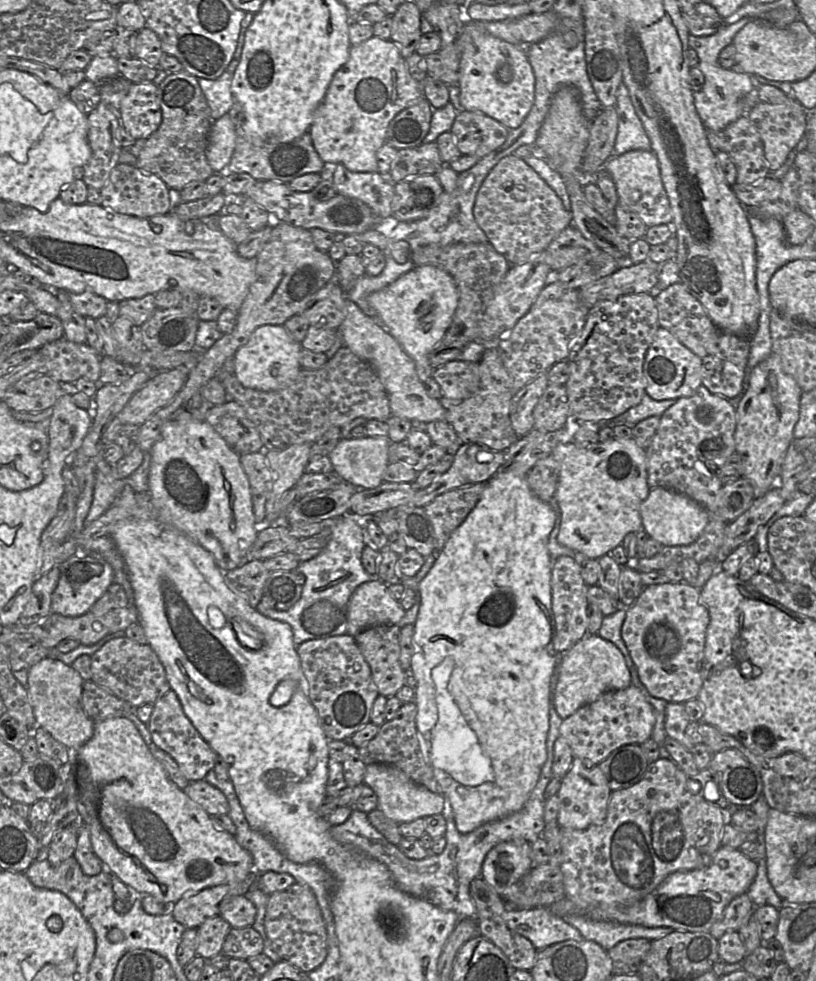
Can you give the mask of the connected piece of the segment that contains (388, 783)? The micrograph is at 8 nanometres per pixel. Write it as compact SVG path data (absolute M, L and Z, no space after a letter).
M382 763L365 767L363 784L375 792L378 799L377 809L395 823L407 823L419 818L442 814L445 797L416 784L399 768Z

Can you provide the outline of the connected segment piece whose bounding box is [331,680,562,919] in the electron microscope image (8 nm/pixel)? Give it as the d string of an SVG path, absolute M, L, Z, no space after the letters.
M551 680L549 686L549 730L546 740L547 759L541 769L540 777L534 789L532 790L527 801L519 811L514 812L506 817L488 822L476 828L472 832L466 834L461 834L457 830L453 815L450 816L446 820L447 827L446 827L446 832L444 834L444 837L446 839L446 846L444 851L439 855L429 854L425 859L422 860L413 860L407 858L398 849L397 846L388 842L386 838L370 824L366 813L361 812L355 808L353 808L352 813L346 822L344 822L341 825L331 827L332 837L340 844L349 847L355 851L358 851L359 853L362 853L368 857L376 859L379 862L386 865L386 867L391 872L397 887L403 892L412 895L414 897L423 899L428 903L436 907L439 907L441 909L454 911L456 914L458 914L458 916L461 919L476 918L476 906L470 896L469 887L470 887L470 883L475 878L479 878L481 876L482 864L488 852L501 842L526 841L528 843L533 843L539 837L542 837L542 831L546 825L544 821L544 805L546 802L546 799L544 797L544 792L547 785L553 778L552 776L553 749L556 739L560 736L560 725L562 722L562 719L557 714L554 706L555 691L556 691L556 686L552 686L552 680Z

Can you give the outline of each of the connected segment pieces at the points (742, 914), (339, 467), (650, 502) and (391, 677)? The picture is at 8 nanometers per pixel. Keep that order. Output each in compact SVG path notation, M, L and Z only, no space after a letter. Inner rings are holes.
M747 892L735 897L725 908L722 918L711 927L709 933L719 940L727 932L738 931L753 915L755 907Z
M388 437L342 438L328 457L343 481L359 489L373 489L384 481L390 443Z
M651 488L641 504L642 526L650 536L663 546L684 546L696 541L710 520L710 513L688 496L671 489Z
M376 625L362 630L354 637L361 654L370 667L379 695L385 697L395 696L405 683L405 671L399 661L399 633L400 628L397 625Z

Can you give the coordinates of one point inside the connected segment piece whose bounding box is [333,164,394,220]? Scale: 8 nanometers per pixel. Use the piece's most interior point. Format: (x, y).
(375, 190)

